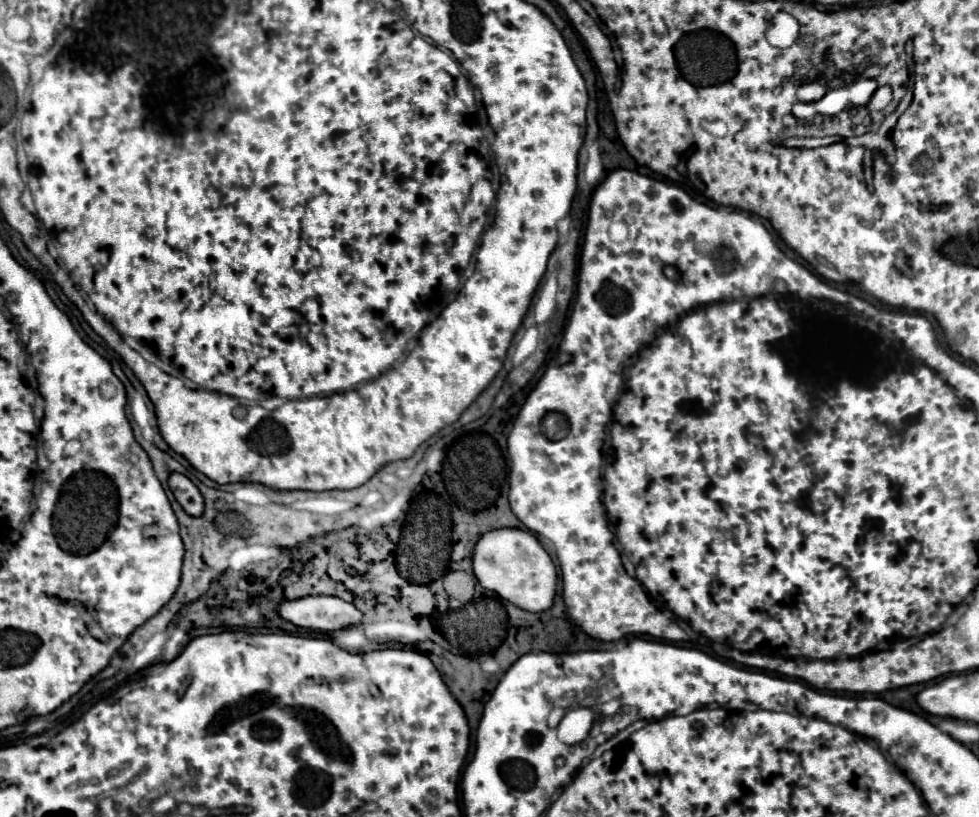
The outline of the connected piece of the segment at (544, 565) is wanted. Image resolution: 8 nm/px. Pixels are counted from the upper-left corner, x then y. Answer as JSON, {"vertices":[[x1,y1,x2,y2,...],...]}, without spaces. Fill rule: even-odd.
{"vertices":[[495,529,485,533,473,555,473,571,481,587,495,591,501,599,531,611,539,613,553,605,557,589,557,569,549,553,539,545,535,535,523,529]]}

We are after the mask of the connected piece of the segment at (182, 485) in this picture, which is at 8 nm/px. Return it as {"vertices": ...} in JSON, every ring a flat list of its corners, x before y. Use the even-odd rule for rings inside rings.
{"vertices":[[171,473,169,477,169,487,177,499,177,503,185,509,185,513,199,517,203,515,203,495,199,493,199,489,181,473]]}

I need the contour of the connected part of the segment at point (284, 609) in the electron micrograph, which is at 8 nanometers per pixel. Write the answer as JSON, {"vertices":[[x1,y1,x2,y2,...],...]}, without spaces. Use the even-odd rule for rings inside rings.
{"vertices":[[303,597,297,601,283,601,279,615,297,627,309,627,317,631,337,631,357,625,363,613,339,597]]}

